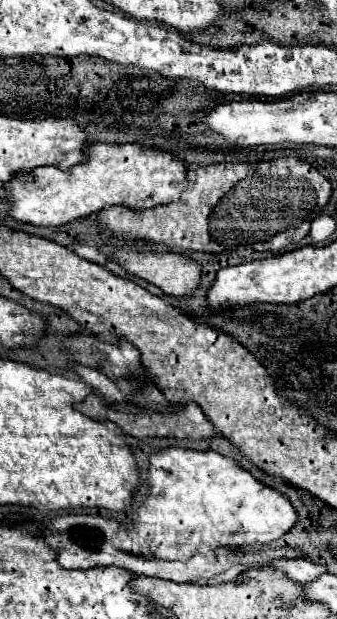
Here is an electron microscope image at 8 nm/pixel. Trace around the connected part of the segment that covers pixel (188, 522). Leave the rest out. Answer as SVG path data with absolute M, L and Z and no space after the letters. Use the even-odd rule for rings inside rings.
M165 448L153 454L149 460L151 460L149 496L135 514L133 530L119 532L113 538L115 546L125 552L159 560L191 560L193 554L201 554L207 556L211 562L215 560L213 552L219 546L243 550L257 544L269 544L279 540L297 524L297 512L291 506L289 498L277 492L275 488L261 484L247 470L243 470L233 458L221 456L213 450L195 452L183 448Z

